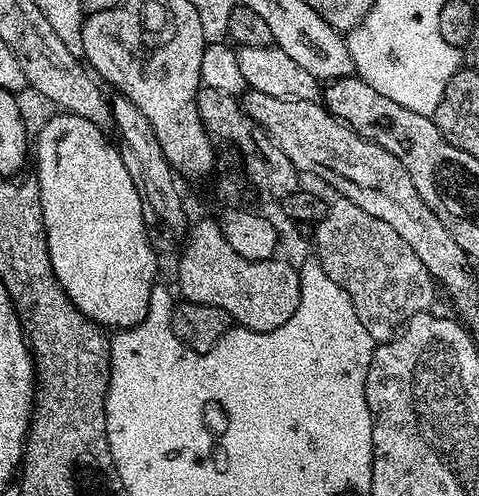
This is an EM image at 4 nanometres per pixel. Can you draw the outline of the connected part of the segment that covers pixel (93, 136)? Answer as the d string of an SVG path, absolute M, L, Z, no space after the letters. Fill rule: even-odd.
M74 113L56 114L35 137L35 180L41 187L45 206L45 238L55 275L63 282L67 295L85 317L102 327L131 327L147 315L153 281L157 277L157 257L145 230L146 206L142 190L121 158L121 150L108 141L95 123Z

